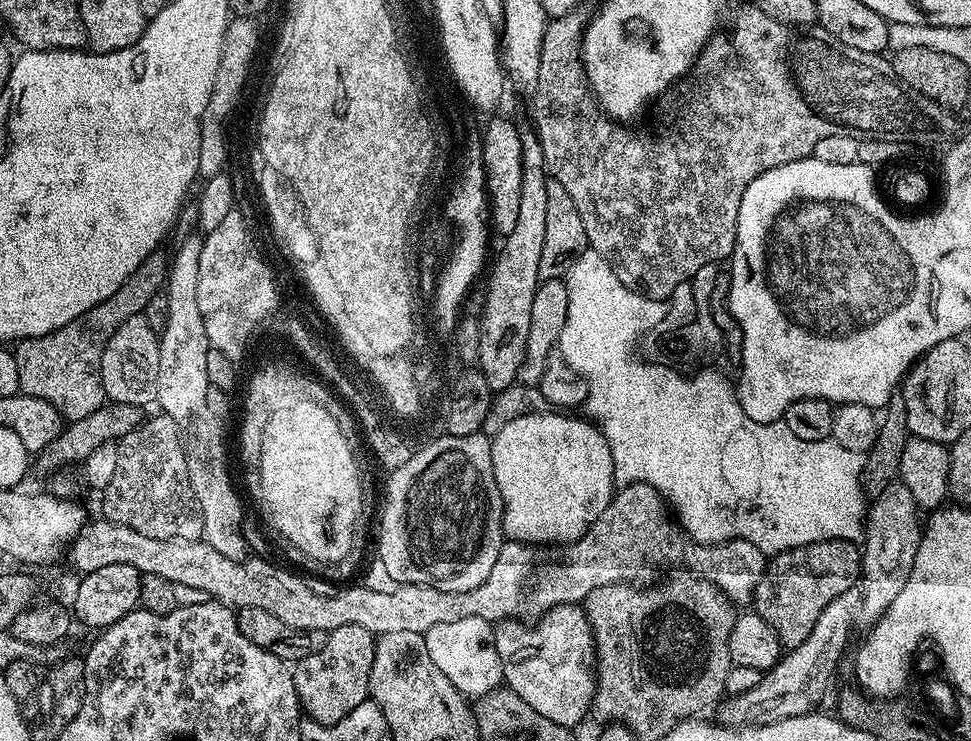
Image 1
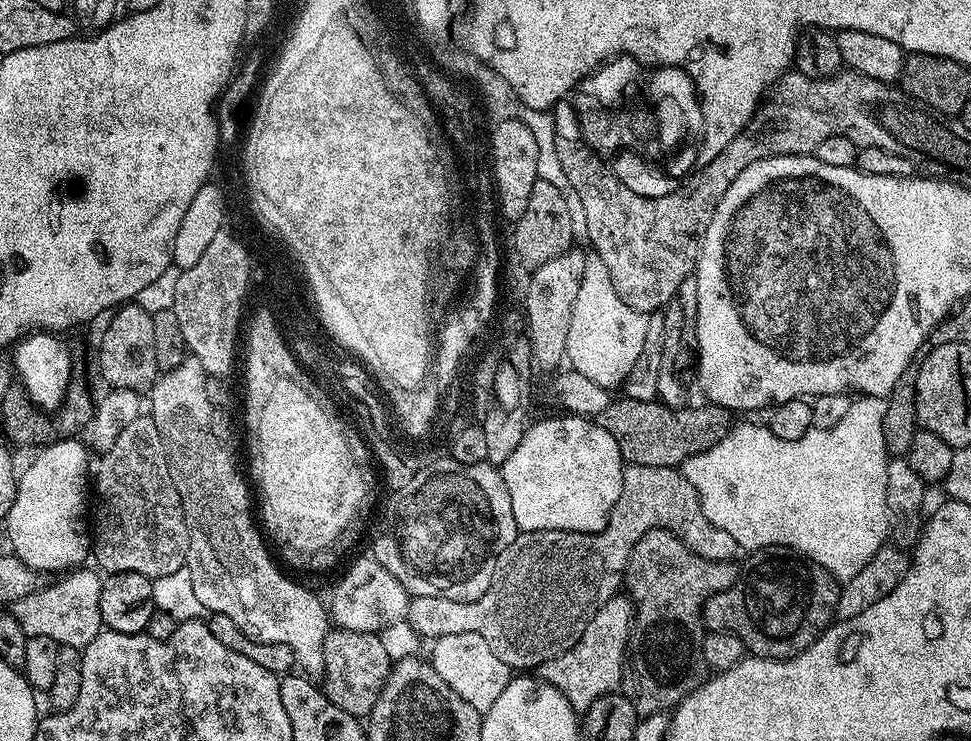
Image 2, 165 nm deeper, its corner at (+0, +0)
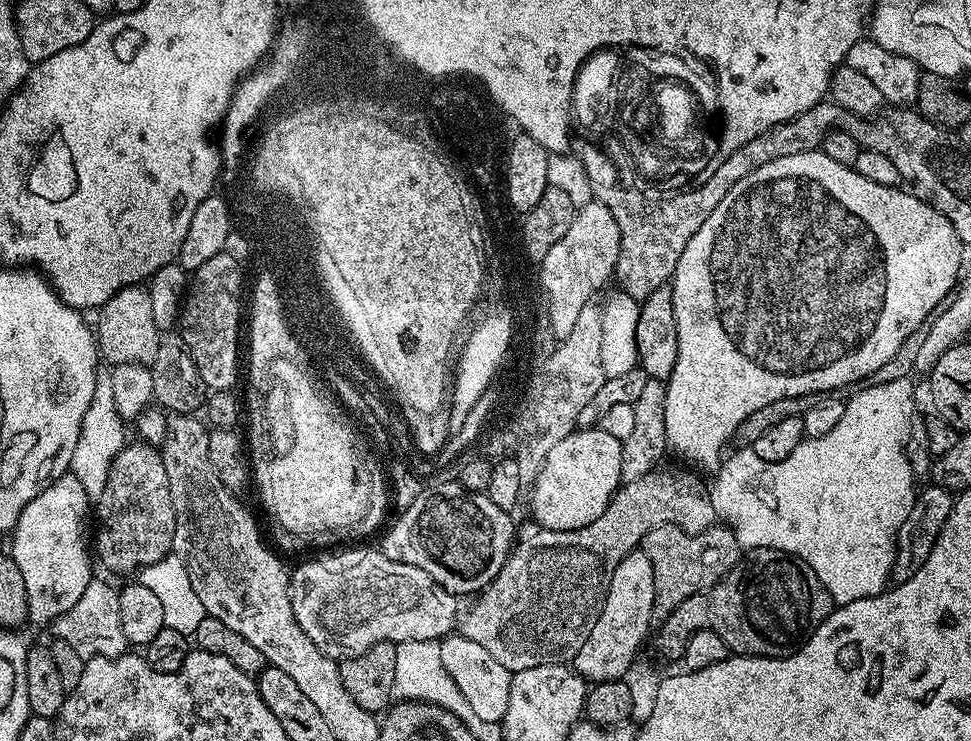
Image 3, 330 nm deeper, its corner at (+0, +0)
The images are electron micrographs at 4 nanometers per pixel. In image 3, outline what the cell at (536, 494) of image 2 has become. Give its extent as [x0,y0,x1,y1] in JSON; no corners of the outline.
[530,426,622,530]

